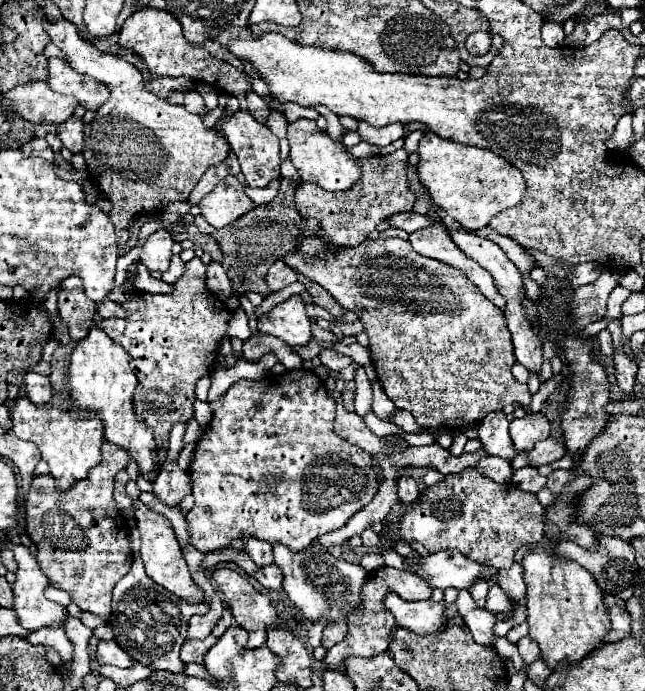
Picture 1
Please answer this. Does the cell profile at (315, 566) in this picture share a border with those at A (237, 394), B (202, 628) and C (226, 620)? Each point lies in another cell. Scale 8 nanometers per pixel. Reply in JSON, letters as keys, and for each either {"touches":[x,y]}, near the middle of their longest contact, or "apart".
{"A":{"touches":[291,549]},"B":"apart","C":"apart"}

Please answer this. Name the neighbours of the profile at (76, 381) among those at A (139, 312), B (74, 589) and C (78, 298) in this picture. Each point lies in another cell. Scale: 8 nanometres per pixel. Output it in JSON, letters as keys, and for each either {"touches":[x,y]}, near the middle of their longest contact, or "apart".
{"A":{"touches":[134,390]},"B":{"touches":[118,446]},"C":{"touches":[88,332]}}

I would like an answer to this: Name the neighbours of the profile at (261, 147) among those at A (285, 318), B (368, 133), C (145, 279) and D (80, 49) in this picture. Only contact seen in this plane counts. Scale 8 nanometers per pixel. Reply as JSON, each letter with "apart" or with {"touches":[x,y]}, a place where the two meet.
{"A":"apart","B":"apart","C":"apart","D":{"touches":[228,142]}}

